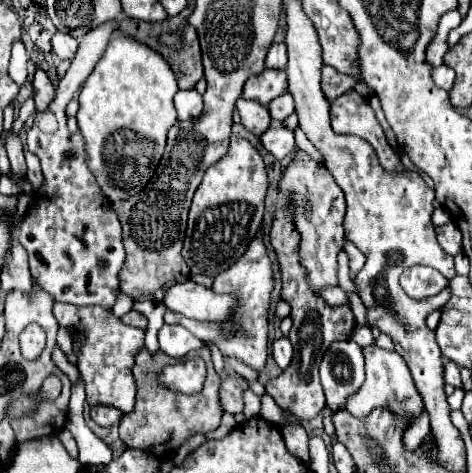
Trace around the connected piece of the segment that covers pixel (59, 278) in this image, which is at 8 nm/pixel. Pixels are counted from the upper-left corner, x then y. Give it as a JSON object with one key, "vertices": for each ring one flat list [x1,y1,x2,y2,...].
{"vertices":[[118,21,102,23,80,39,76,57,72,59,64,79,60,79,56,99,48,107,48,111,56,115,56,125,34,123,28,131,26,145,28,151,32,151,42,163,44,185,36,193,34,209,24,217,17,235,30,255,32,277,56,301,72,305,102,305,108,309,114,305,116,289,120,287,118,273,126,257,122,247,122,229,112,203,106,201,86,165,84,137,80,133,70,133,66,127,64,109,104,55,116,29]]}

